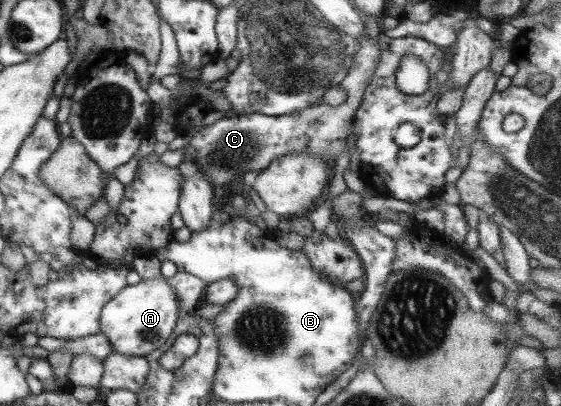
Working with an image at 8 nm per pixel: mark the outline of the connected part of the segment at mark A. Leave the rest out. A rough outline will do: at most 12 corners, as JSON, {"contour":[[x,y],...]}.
{"contour":[[160,276],[125,285],[103,304],[112,352],[145,357],[179,320]]}

